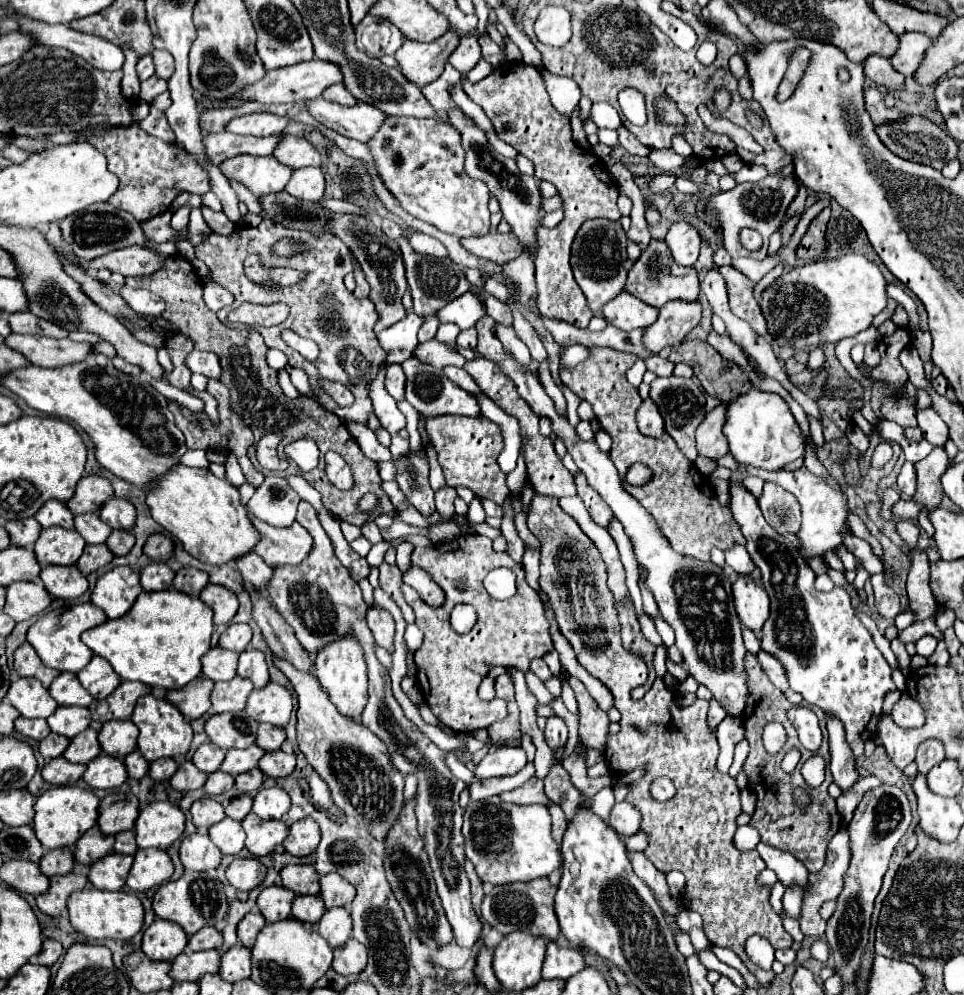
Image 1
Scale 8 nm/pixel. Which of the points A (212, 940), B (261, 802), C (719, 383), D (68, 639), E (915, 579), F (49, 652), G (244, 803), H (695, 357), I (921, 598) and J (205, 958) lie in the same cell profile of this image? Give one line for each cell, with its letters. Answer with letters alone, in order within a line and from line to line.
A
B
C H
D F
E I
G
J

